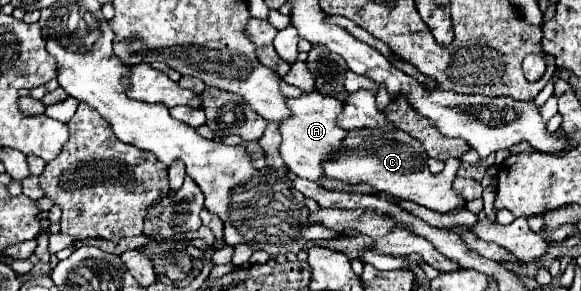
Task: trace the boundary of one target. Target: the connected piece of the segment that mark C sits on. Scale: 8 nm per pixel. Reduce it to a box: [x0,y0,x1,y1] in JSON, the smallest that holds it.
[323,128,467,214]

